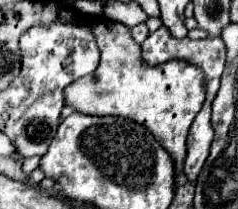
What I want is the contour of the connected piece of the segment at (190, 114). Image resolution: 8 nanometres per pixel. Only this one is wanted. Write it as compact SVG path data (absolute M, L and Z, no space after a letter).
M98 16L90 20L90 28L100 46L102 58L98 68L66 88L66 104L90 116L124 116L146 124L146 128L172 154L176 172L182 170L186 158L186 136L194 116L206 98L206 78L194 64L170 60L162 66L148 66L142 60L142 46L134 42L130 28Z

